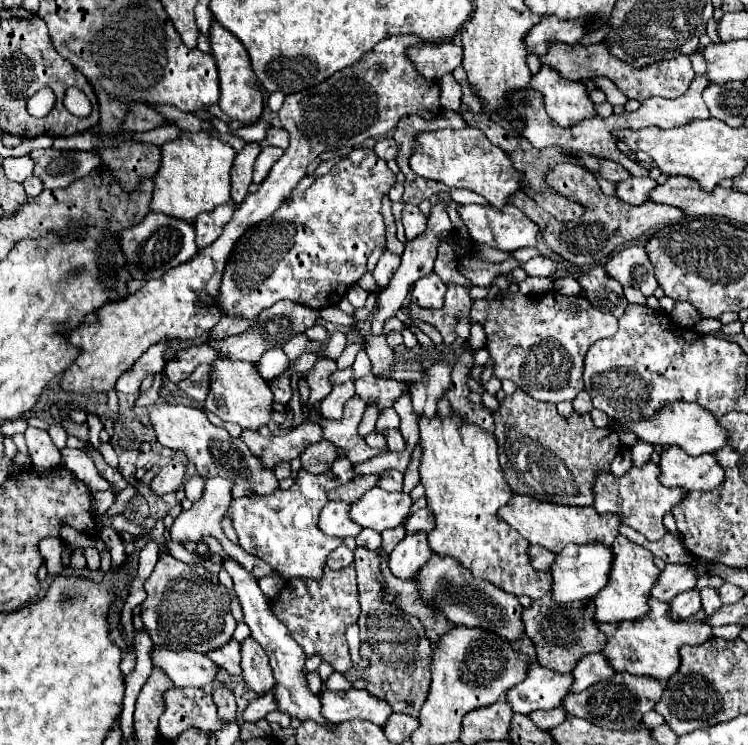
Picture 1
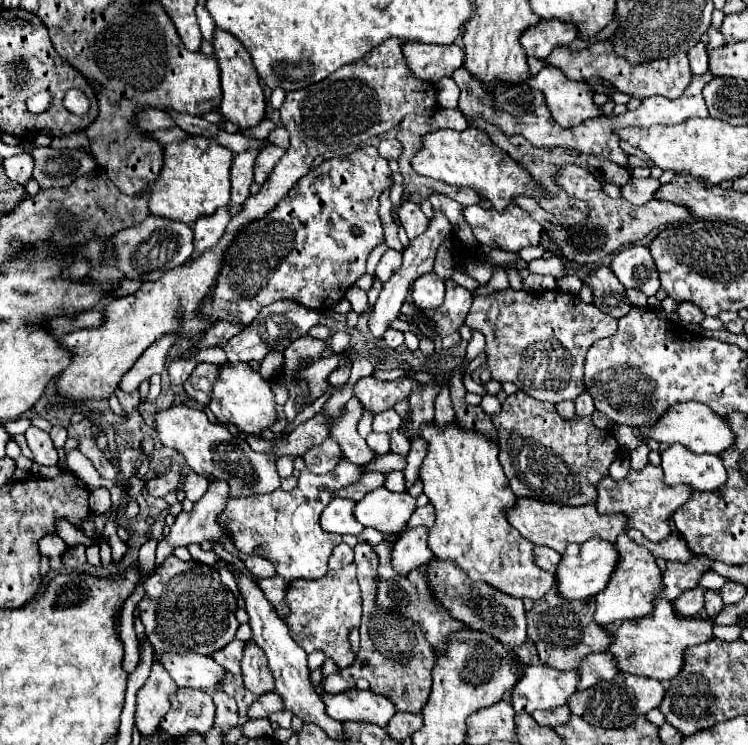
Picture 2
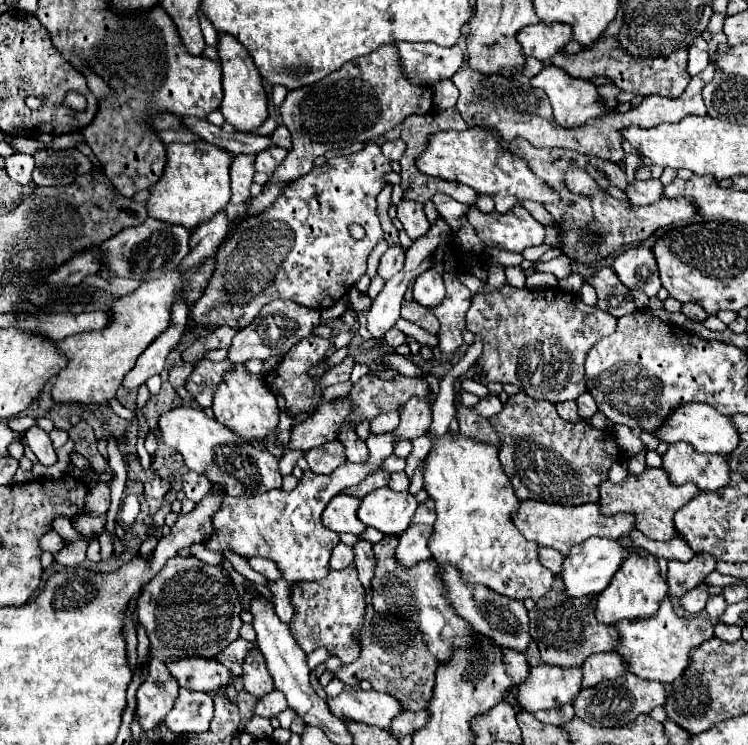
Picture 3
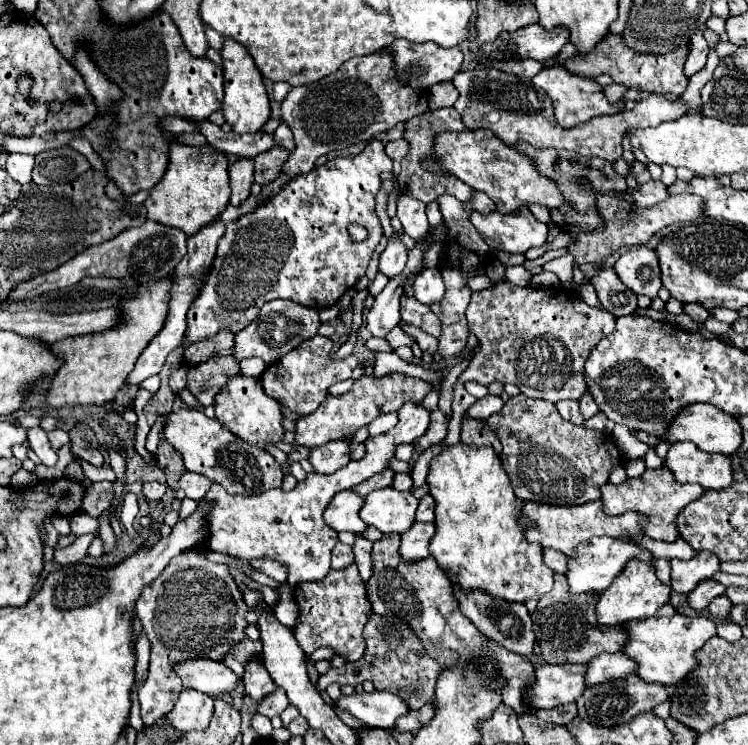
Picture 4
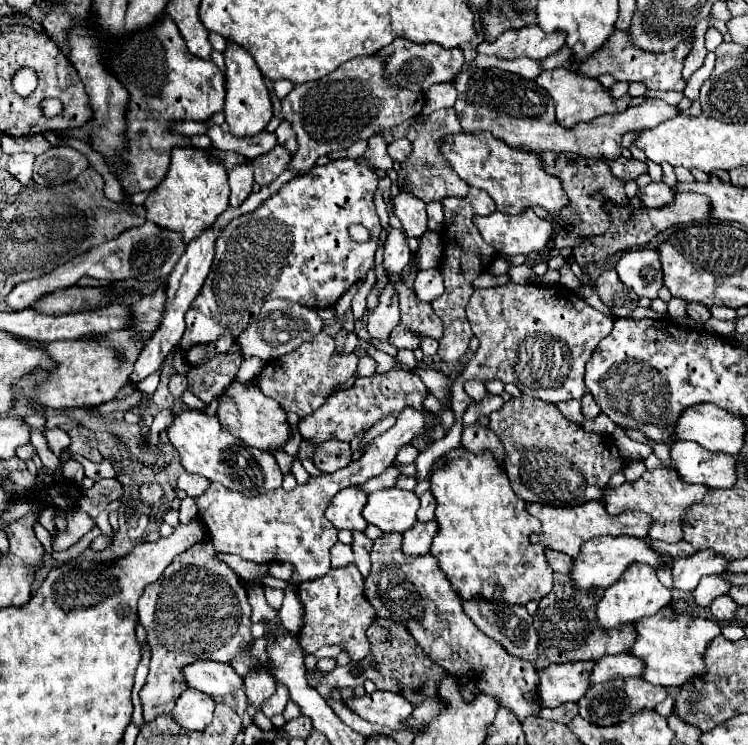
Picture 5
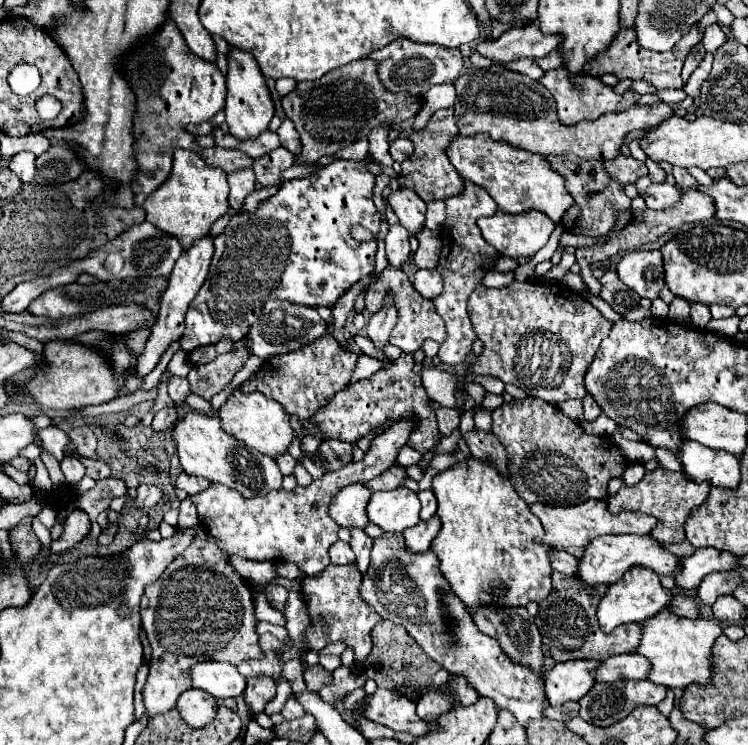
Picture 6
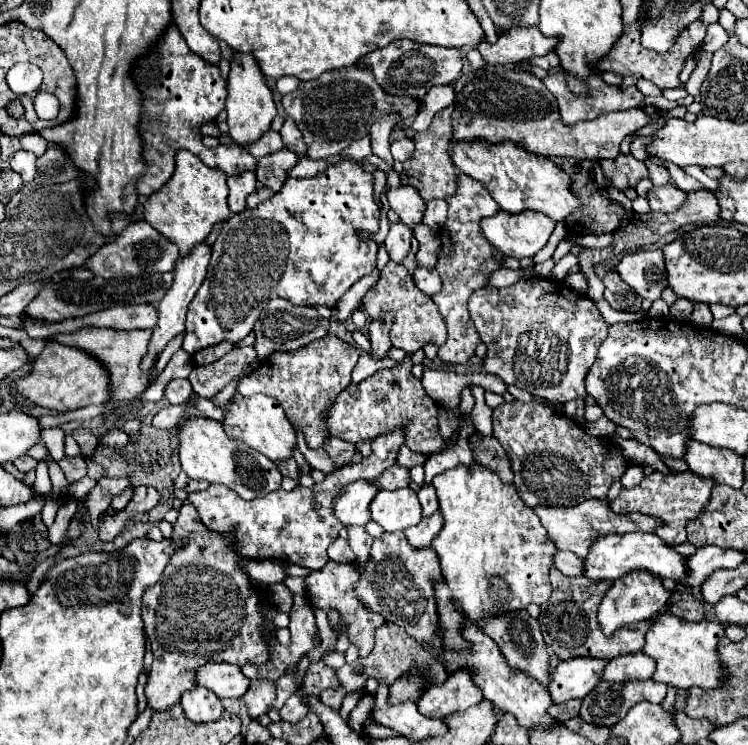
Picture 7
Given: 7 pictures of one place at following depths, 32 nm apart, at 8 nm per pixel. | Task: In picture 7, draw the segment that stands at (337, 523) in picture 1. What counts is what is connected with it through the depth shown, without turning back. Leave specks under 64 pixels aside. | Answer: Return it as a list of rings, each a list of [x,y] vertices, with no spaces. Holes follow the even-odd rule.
[[[358,480],[334,498],[334,516],[344,524],[344,526],[366,526],[370,522],[368,506],[378,490],[372,486],[368,480]]]

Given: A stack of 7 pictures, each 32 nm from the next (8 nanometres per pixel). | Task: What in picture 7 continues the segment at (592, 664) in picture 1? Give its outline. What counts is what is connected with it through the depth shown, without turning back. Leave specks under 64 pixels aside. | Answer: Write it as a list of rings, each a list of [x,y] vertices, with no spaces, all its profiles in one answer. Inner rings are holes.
[[[624,654],[618,658],[610,658],[604,668],[602,680],[608,682],[628,682],[628,680],[648,680],[652,678],[656,664],[646,654]]]

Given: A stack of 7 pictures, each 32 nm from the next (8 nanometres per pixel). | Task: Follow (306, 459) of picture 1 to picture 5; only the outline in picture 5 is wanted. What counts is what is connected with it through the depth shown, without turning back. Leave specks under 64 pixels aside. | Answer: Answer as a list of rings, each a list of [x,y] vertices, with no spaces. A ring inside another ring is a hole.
[[[324,442],[322,446],[316,446],[312,454],[312,462],[320,472],[336,472],[348,466],[350,460],[352,450],[346,442]]]

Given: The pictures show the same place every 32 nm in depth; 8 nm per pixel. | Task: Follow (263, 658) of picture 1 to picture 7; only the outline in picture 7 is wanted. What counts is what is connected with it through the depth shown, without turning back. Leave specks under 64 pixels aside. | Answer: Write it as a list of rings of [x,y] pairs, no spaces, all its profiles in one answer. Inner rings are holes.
[[[266,678],[250,680],[248,694],[244,694],[244,702],[246,702],[246,708],[248,708],[250,718],[258,718],[260,714],[268,712],[270,704],[276,698],[274,690],[276,690],[276,686],[274,686],[272,680],[266,680]]]

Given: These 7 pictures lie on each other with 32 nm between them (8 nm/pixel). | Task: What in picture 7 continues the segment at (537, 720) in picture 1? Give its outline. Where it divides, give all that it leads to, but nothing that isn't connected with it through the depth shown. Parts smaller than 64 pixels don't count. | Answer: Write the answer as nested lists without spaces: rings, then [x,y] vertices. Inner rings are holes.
[[[568,700],[564,704],[550,706],[548,714],[552,714],[552,718],[558,722],[566,722],[566,720],[578,716],[578,710],[580,710],[580,700]]]

